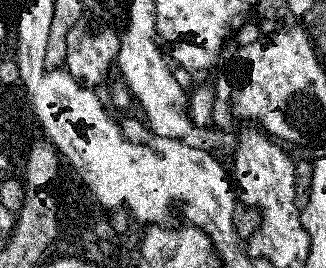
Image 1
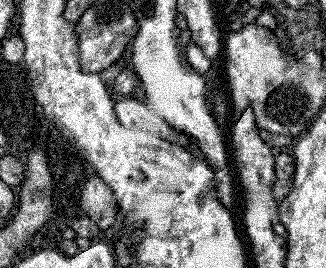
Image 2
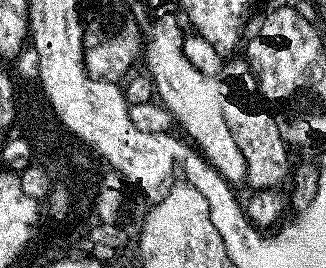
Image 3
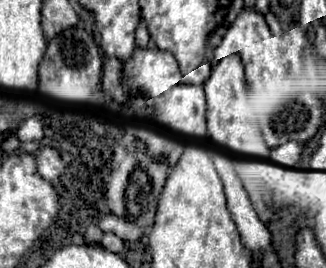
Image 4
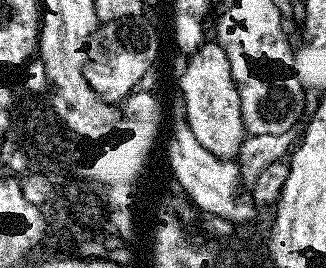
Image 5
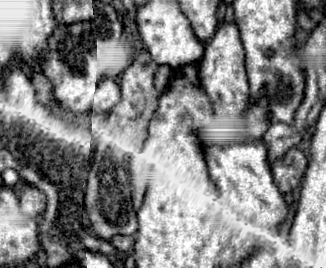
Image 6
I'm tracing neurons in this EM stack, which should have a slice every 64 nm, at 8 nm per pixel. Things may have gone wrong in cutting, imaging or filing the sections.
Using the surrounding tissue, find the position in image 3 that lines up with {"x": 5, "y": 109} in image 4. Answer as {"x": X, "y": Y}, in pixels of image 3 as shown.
{"x": 15, "y": 121}

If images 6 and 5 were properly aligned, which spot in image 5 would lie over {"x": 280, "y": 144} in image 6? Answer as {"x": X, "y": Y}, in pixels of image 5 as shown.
{"x": 265, "y": 154}

